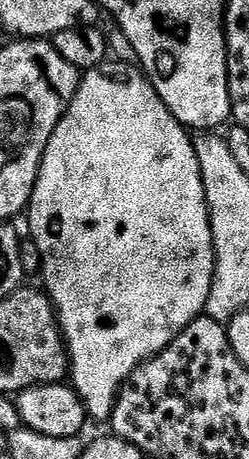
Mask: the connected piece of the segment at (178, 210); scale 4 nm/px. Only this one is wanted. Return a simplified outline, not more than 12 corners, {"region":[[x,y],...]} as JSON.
{"region":[[80,76],[27,221],[92,422],[204,316],[192,134]]}

